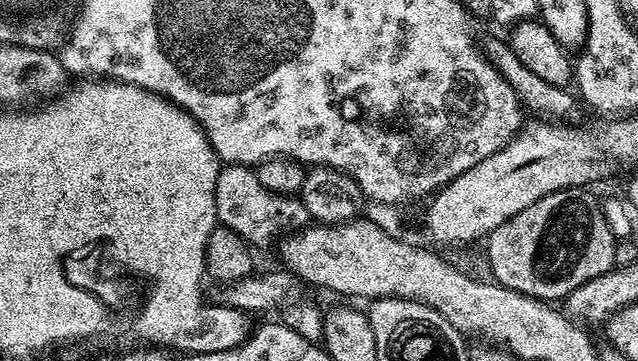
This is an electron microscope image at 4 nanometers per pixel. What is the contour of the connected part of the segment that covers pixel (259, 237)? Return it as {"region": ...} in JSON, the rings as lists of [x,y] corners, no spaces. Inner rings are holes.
{"region":[[[224,164],[216,183],[216,218],[219,227],[234,230],[253,249],[268,248],[281,238],[309,227],[310,217],[299,195],[274,194],[262,186],[255,167]]]}

